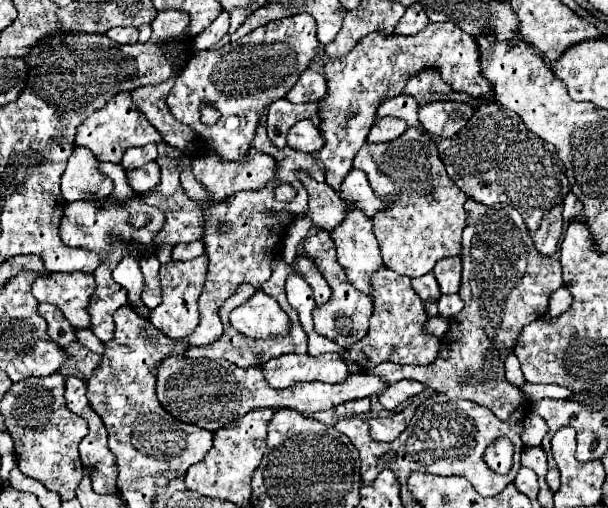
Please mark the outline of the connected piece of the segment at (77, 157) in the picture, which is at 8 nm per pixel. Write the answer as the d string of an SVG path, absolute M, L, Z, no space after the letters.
M77 146L62 174L62 196L66 202L104 198L112 190L114 182L96 170L96 156L88 148Z

